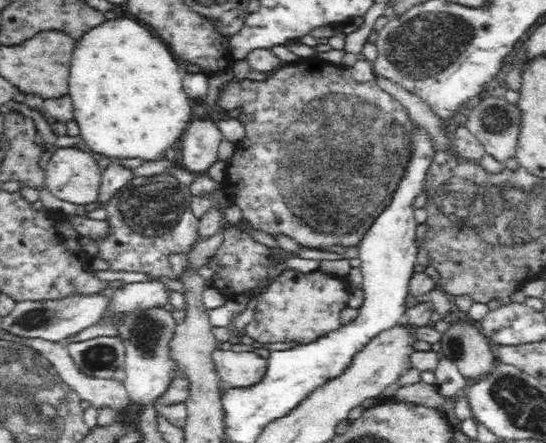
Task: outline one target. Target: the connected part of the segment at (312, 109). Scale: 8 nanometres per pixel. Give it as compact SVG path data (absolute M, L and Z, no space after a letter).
M324 63L318 66L296 66L285 64L272 70L271 75L265 80L256 81L232 79L223 85L218 94L217 104L224 110L236 110L237 120L245 128L245 136L236 143L235 155L226 163L226 177L222 182L227 202L232 202L240 207L243 213L243 226L248 225L254 230L259 230L276 237L280 234L290 236L302 247L324 251L330 246L357 247L372 226L374 219L381 214L381 210L388 206L397 182L404 174L405 164L410 153L410 130L414 123L409 118L406 109L389 93L384 91L384 86L375 82L358 83L348 72L347 68L338 64Z

